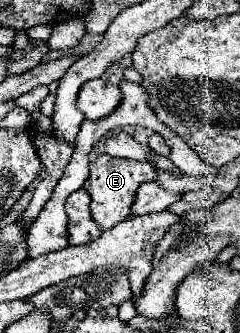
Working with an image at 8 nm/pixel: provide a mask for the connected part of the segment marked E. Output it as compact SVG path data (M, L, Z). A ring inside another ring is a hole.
M101 154L91 162L91 174L85 180L85 190L91 196L91 216L101 226L101 230L107 230L117 222L125 220L127 216L131 216L129 206L139 184L149 180L155 180L155 168L151 162L113 158L109 154Z

